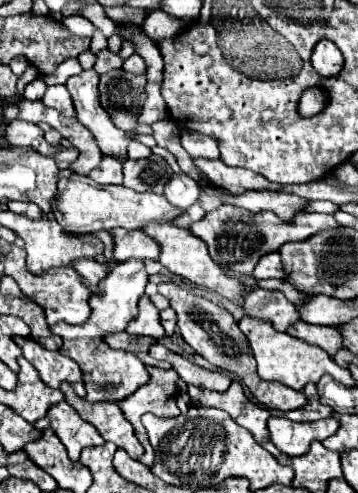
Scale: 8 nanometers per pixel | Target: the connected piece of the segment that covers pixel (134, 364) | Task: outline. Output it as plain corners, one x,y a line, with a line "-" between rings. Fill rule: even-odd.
127,260
117,264
109,270
109,274
99,282
101,294
91,294
91,316
87,324
71,326
65,322
59,322
51,328
53,334
59,334
63,338
61,354
73,358
85,376
85,388
87,388
87,400
89,402
119,402
125,396
133,394
137,388
147,384
149,372
145,364
137,356
129,356
129,352
117,352
105,344
105,336
109,332
117,332
119,328
125,328
129,320
137,314
137,302
145,290
147,284
147,272
141,260

